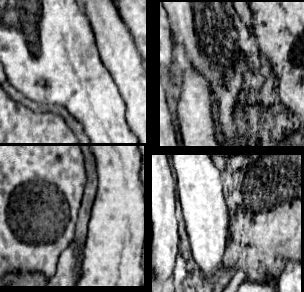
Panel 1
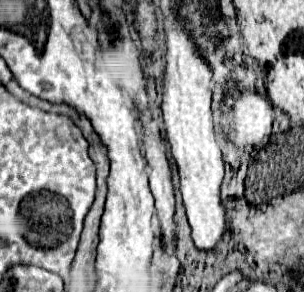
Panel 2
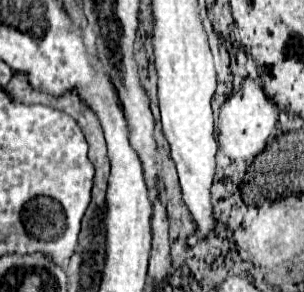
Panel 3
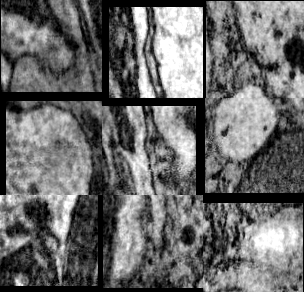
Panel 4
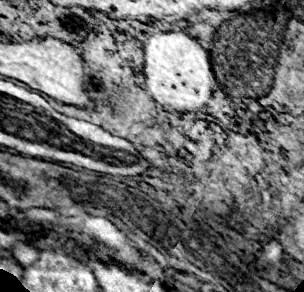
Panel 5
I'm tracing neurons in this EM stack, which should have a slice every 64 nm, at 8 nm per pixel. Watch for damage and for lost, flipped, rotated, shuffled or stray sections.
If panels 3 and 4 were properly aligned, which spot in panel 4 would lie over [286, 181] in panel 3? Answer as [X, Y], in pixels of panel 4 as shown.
[288, 179]

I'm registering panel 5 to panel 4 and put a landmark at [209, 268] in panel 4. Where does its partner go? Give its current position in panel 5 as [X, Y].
[284, 153]

